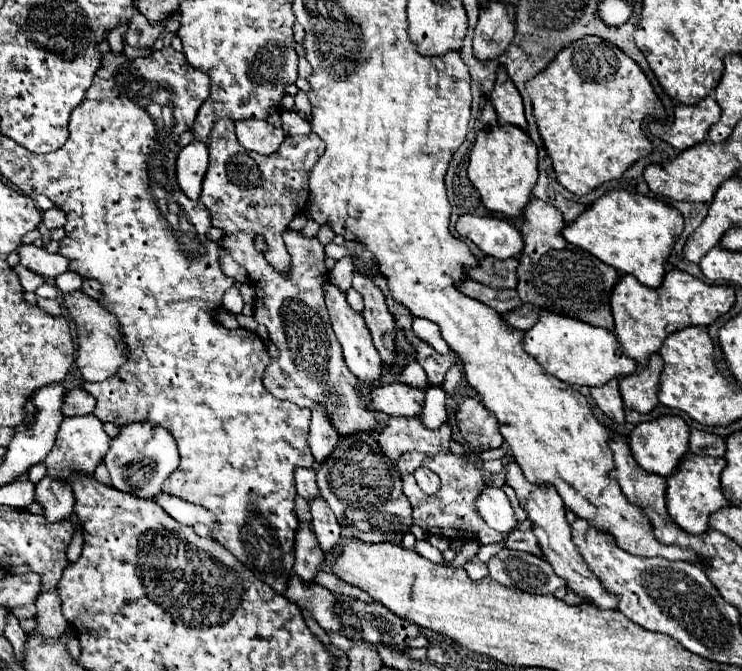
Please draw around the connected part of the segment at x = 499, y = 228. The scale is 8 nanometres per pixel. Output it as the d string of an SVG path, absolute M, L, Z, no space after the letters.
M462 215L456 221L456 231L468 237L484 255L492 255L496 259L518 257L524 249L520 231L498 217Z

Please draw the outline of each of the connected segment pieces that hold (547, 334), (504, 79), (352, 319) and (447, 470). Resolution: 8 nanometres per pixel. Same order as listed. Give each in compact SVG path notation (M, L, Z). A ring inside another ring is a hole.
M538 309L538 321L532 329L524 331L522 345L524 351L546 367L550 375L570 385L604 385L612 377L624 377L638 369L634 359L616 349L616 337L612 331L548 309Z
M504 67L498 69L494 87L492 87L488 97L490 97L490 103L496 109L498 123L516 125L516 127L522 127L524 131L528 129L528 123L526 123L526 117L524 117L524 107L522 107L522 97L518 93L518 89L514 87L514 83L510 81Z
M324 281L322 285L322 291L324 291L324 299L326 299L326 309L330 313L330 321L332 321L332 327L334 327L334 333L344 349L344 359L346 359L346 365L348 369L362 381L376 381L380 377L380 369L382 369L382 359L378 355L378 351L374 349L372 345L372 337L370 337L370 331L364 323L364 317L362 313L356 313L348 299L346 299L346 293L334 285L332 281Z
M412 451L412 453L402 453L402 457L396 461L396 465L398 465L398 471L402 473L404 493L406 493L408 501L412 503L414 525L424 529L426 533L440 535L446 539L460 539L460 541L476 539L482 545L502 541L502 533L488 527L484 523L484 519L478 515L478 511L474 509L474 497L482 491L482 485L486 485L486 483L482 479L482 471L476 467L476 463L468 455L454 455L452 451L446 451L446 453L438 453L438 455L430 457L430 455ZM416 465L424 465L424 467L432 469L434 473L438 473L438 477L442 479L442 487L436 495L426 495L416 485L416 479L414 479Z

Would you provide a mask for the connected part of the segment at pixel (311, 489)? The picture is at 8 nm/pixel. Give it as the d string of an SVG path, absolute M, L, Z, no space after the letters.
M296 467L294 469L294 479L296 479L296 489L298 495L304 497L308 503L318 495L318 485L316 485L316 471L308 467Z

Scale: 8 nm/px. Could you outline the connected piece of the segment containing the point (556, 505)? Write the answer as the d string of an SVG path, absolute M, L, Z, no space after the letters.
M510 459L506 463L506 483L516 491L518 503L520 507L526 511L528 521L532 523L532 533L538 539L538 545L544 553L544 559L552 565L554 573L558 577L562 577L566 581L566 587L570 591L574 591L576 595L582 597L582 601L606 611L616 611L618 609L618 595L606 591L606 587L602 585L602 581L598 581L598 577L594 577L594 573L588 569L586 561L582 559L582 555L578 555L578 547L572 541L572 531L570 531L570 523L566 521L566 507L562 497L558 495L558 491L554 491L550 485L534 485L530 483L520 465L516 463L516 459Z

